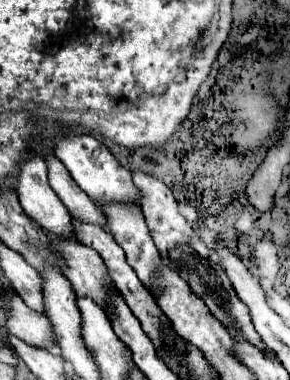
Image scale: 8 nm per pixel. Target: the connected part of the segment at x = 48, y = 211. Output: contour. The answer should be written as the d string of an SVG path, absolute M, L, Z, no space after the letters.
M30 154L30 158L20 166L20 172L18 172L18 178L16 178L16 194L18 194L20 206L24 208L24 212L32 220L36 220L36 224L42 226L48 236L72 236L74 238L74 230L72 230L72 224L70 224L70 212L60 202L56 192L50 188L48 176L46 176L46 164L44 164L42 156Z

